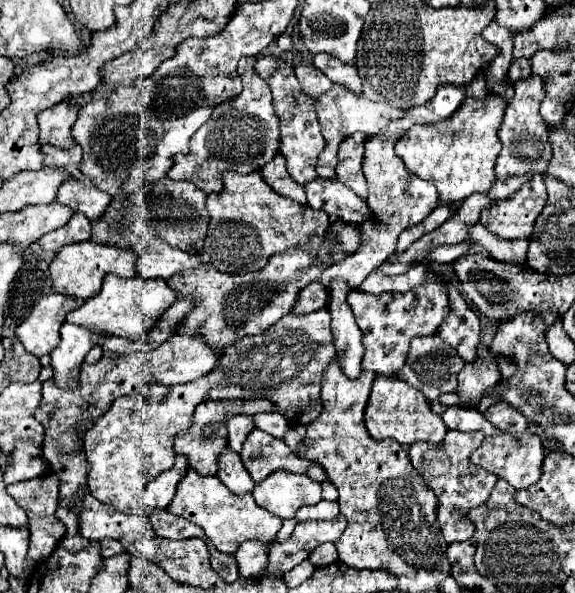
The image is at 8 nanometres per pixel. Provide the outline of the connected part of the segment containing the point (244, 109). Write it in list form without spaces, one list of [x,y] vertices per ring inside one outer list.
[[[247,57],[239,61],[243,91],[215,107],[211,119],[191,137],[191,151],[173,157],[173,167],[167,173],[169,179],[191,181],[201,191],[211,193],[221,191],[221,177],[225,171],[249,173],[273,159],[279,149],[279,119],[275,119],[267,81],[255,73],[255,59],[257,57]]]

